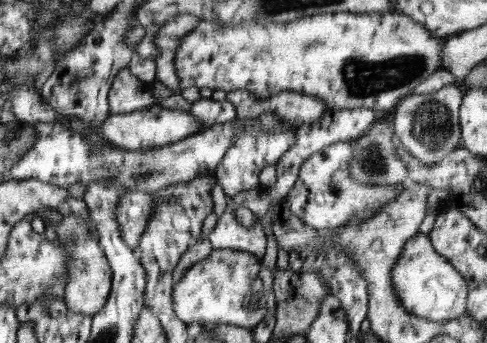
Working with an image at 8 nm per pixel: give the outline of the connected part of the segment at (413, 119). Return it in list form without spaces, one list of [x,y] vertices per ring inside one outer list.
[[[458,84],[444,86],[432,94],[410,94],[401,99],[392,120],[396,140],[402,142],[412,156],[418,157],[427,165],[437,163],[463,144],[460,123],[462,102],[464,89]]]

